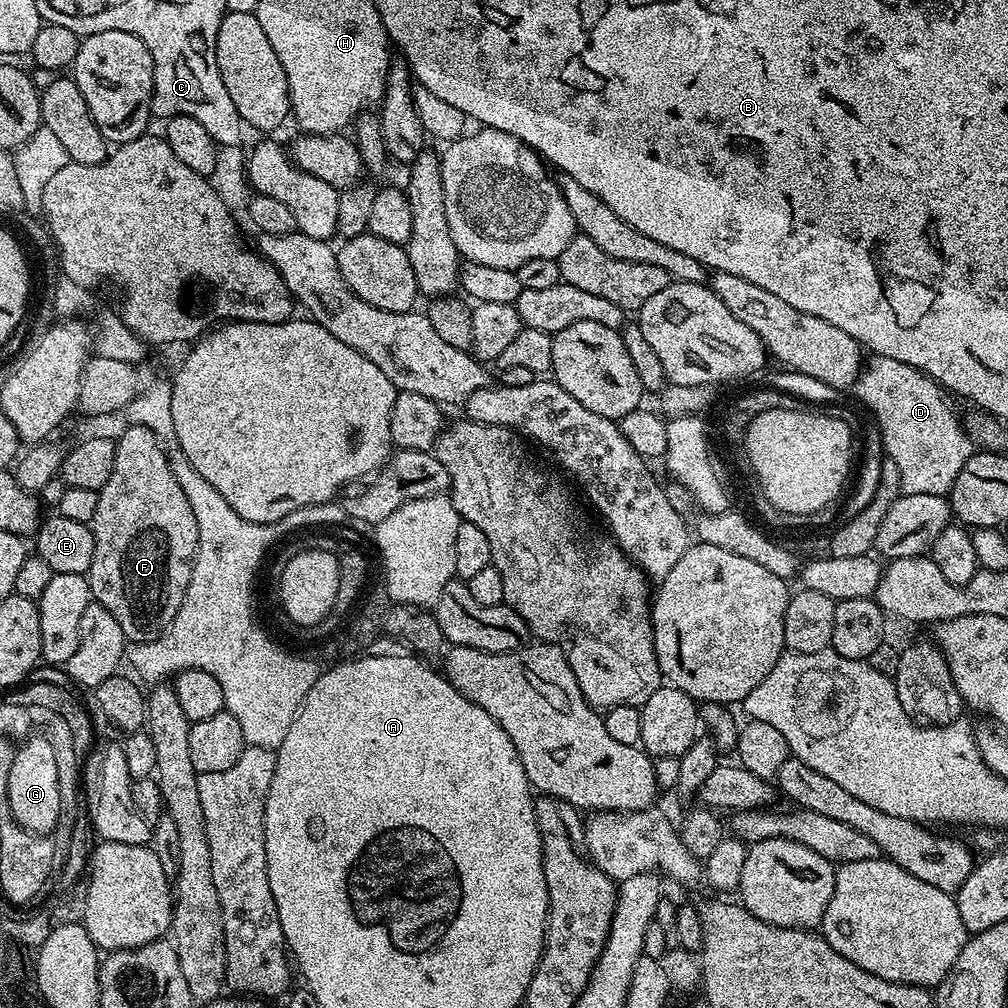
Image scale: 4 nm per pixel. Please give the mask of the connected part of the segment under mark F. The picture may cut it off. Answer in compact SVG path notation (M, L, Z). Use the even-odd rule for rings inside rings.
M128 424L125 429L116 440L114 470L110 478L106 478L106 486L99 490L98 511L91 522L94 562L90 562L86 575L93 601L114 614L118 626L122 626L125 641L149 644L168 629L190 586L192 560L198 550L198 521L194 518L194 510L190 510L190 502L186 502L186 494L182 494L182 486L178 486L174 478L160 439L137 424Z

